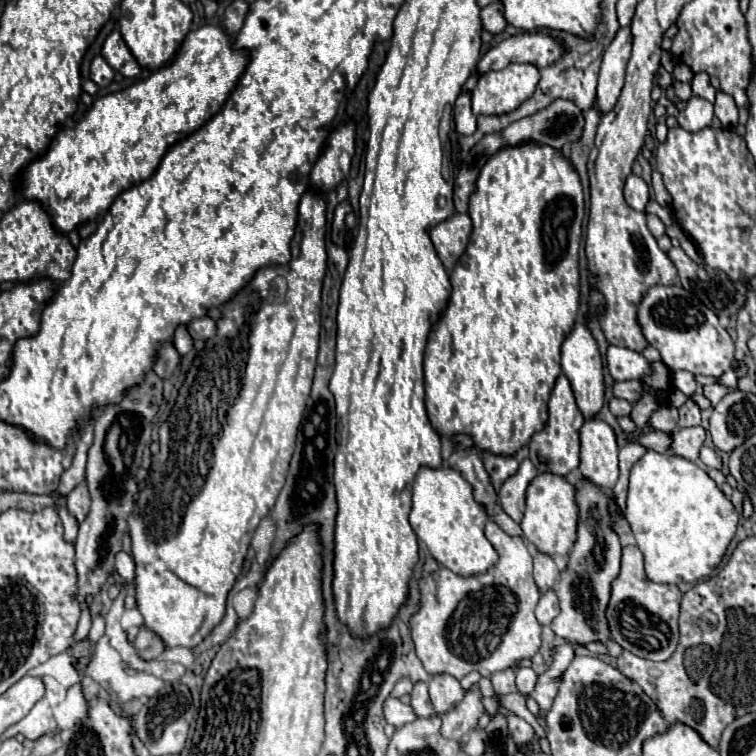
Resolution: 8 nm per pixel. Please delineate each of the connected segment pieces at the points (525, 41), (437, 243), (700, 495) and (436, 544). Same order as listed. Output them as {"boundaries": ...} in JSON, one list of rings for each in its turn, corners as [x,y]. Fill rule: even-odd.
{"boundaries":[[[[524,32],[510,36],[498,44],[494,44],[478,62],[478,74],[486,74],[490,70],[502,70],[512,62],[528,62],[536,68],[544,68],[554,64],[562,56],[562,46],[556,38],[538,32]]],[[[452,214],[448,220],[440,222],[432,232],[432,244],[436,248],[436,254],[444,268],[450,272],[462,252],[468,246],[468,238],[472,232],[472,220],[468,214]]],[[[648,450],[630,470],[626,520],[644,554],[646,576],[660,584],[680,584],[706,578],[718,568],[736,534],[738,512],[696,462]]],[[[420,468],[412,488],[410,526],[442,566],[468,578],[490,570],[498,562],[498,552],[484,534],[486,520],[486,508],[476,502],[472,484],[460,472],[452,468]]]]}

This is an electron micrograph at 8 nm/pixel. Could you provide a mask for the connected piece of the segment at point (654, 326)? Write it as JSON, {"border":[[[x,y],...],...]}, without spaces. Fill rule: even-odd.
{"border":[[[680,284],[652,286],[640,300],[638,324],[648,344],[662,354],[662,362],[670,370],[688,370],[696,376],[722,376],[732,366],[732,338],[720,326],[716,314]]]}

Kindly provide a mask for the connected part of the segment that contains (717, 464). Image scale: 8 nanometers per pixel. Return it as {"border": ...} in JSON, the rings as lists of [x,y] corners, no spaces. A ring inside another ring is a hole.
{"border":[[[702,446],[702,450],[700,450],[700,462],[708,470],[722,470],[722,460],[716,454],[716,450],[710,448],[710,446]]]}

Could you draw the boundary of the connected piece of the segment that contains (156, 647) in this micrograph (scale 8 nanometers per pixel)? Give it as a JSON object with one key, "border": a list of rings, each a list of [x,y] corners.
{"border":[[[144,626],[134,640],[134,648],[138,650],[138,656],[142,660],[158,660],[164,652],[164,644],[150,630],[144,630]]]}

